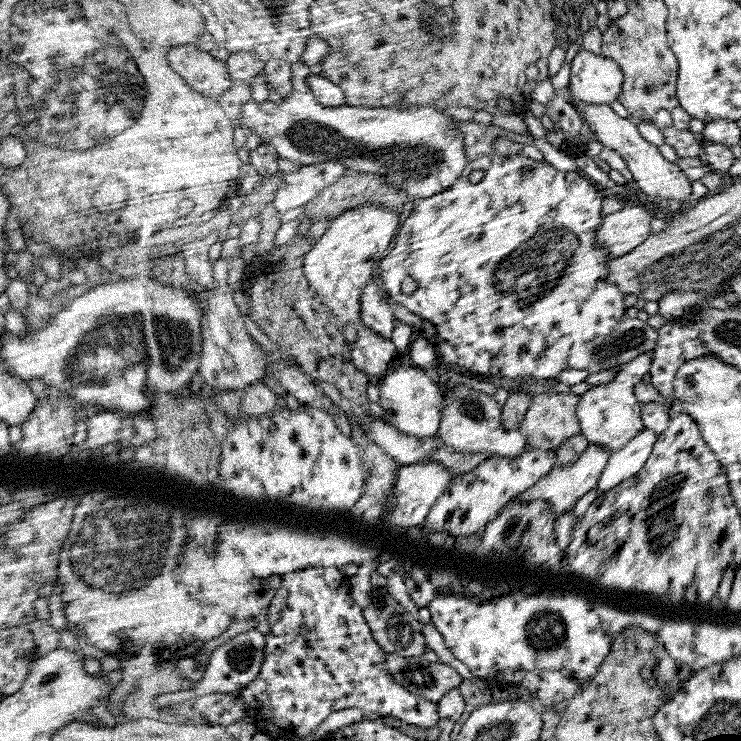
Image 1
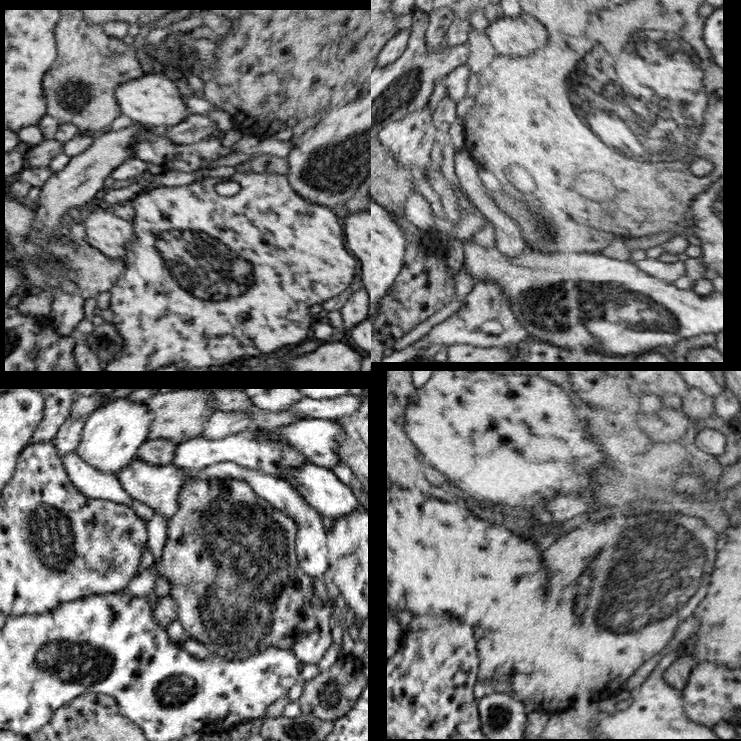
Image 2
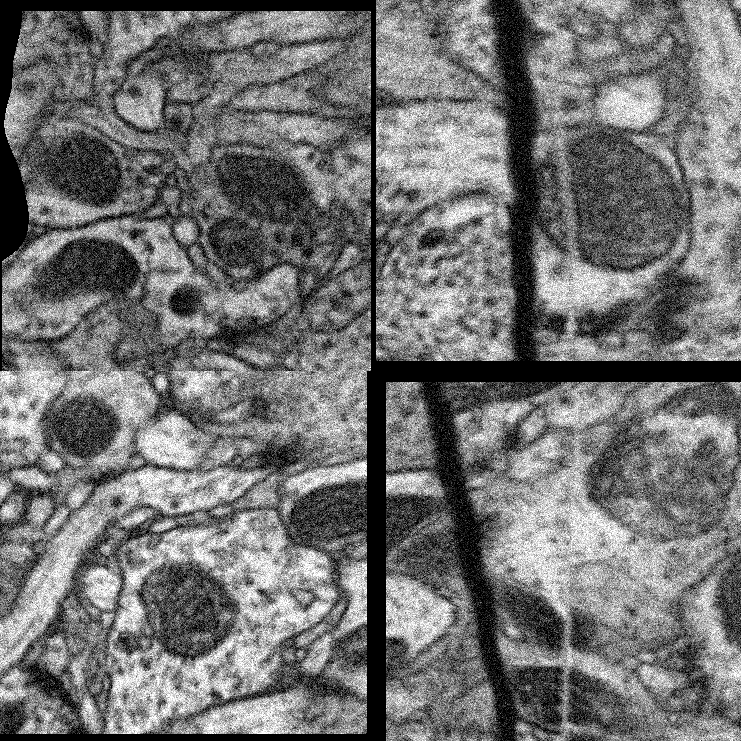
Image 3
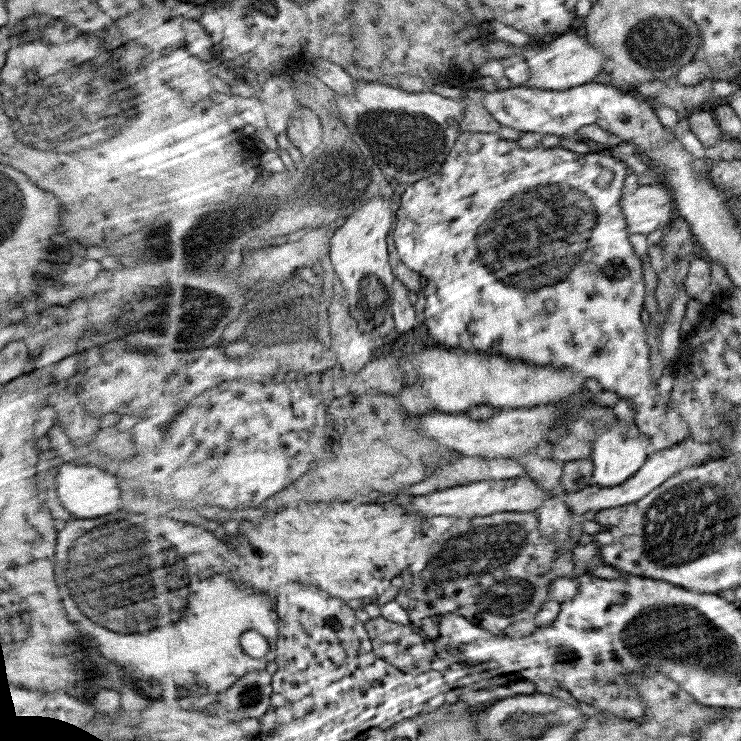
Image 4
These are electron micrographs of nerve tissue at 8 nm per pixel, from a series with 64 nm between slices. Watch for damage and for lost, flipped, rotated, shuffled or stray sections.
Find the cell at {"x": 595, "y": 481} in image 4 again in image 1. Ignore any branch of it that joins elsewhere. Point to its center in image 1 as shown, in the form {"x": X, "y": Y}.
{"x": 608, "y": 411}

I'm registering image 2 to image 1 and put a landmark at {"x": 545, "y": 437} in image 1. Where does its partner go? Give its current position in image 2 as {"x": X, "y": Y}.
{"x": 191, "y": 425}

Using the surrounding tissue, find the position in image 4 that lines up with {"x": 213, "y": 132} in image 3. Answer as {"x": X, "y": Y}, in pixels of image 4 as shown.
{"x": 537, "y": 496}

